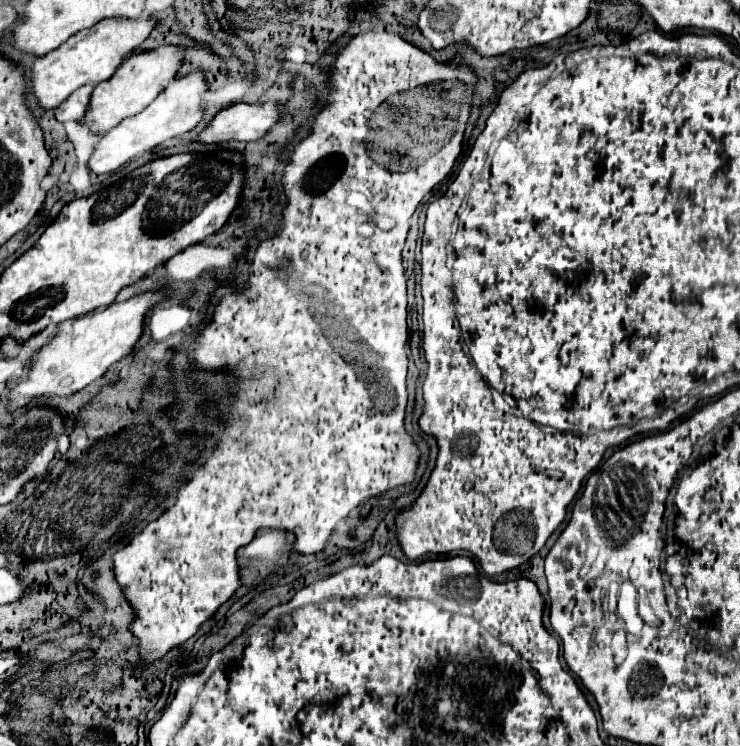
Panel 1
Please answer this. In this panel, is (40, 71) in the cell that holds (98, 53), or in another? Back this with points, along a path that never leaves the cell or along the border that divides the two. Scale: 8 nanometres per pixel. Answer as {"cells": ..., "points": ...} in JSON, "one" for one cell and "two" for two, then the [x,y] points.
{"cells":"one","points":[[71,68]]}

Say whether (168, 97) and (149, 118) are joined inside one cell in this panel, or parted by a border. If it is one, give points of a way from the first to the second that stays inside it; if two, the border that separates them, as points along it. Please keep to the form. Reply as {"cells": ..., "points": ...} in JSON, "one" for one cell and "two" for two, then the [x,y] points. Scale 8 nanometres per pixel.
{"cells":"one","points":[[163,111]]}

